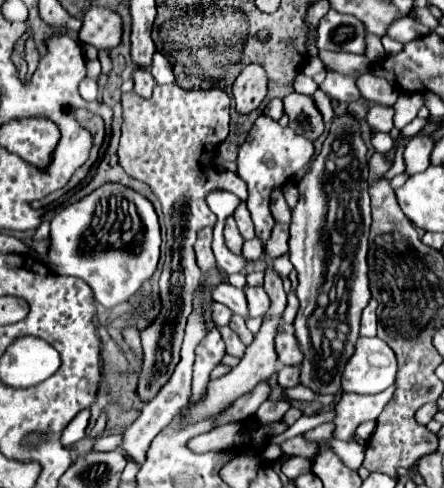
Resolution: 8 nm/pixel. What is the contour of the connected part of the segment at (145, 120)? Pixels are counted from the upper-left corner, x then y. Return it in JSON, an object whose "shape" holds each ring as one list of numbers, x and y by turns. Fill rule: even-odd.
{"shape":[[178,84,168,86,154,86,154,92,150,98,142,98,134,92,122,94,122,108,124,108,124,124,122,124,122,138,120,138,120,166,130,174,132,178,144,182,150,186,150,190,156,194,156,198,162,204,164,214,164,226,166,226,166,262,162,276,158,280,160,286,160,312,152,320,148,328,142,330,142,348,144,348,144,364,140,372,140,382,136,388,136,394,148,402,158,394,158,390,166,384,170,374,174,372,178,360,180,360,180,346,184,338,186,320,192,312,192,296,200,282,200,268,194,260,194,240,198,228,214,226,214,214,206,204,206,194,210,190,230,190,240,200,248,198,246,182,242,182,236,174,220,174,214,162,214,152,220,142,226,140,230,132,230,98,224,90,184,90]]}

